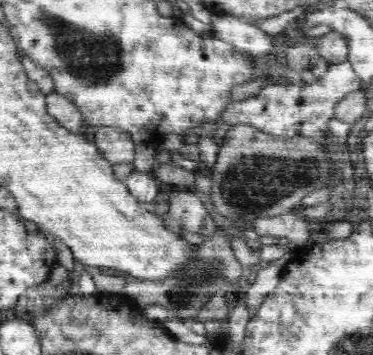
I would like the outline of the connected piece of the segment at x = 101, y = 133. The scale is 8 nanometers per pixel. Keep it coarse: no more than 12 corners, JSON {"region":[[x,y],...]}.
{"region":[[98,126],[94,139],[112,165],[133,161],[135,141],[120,128]]}

